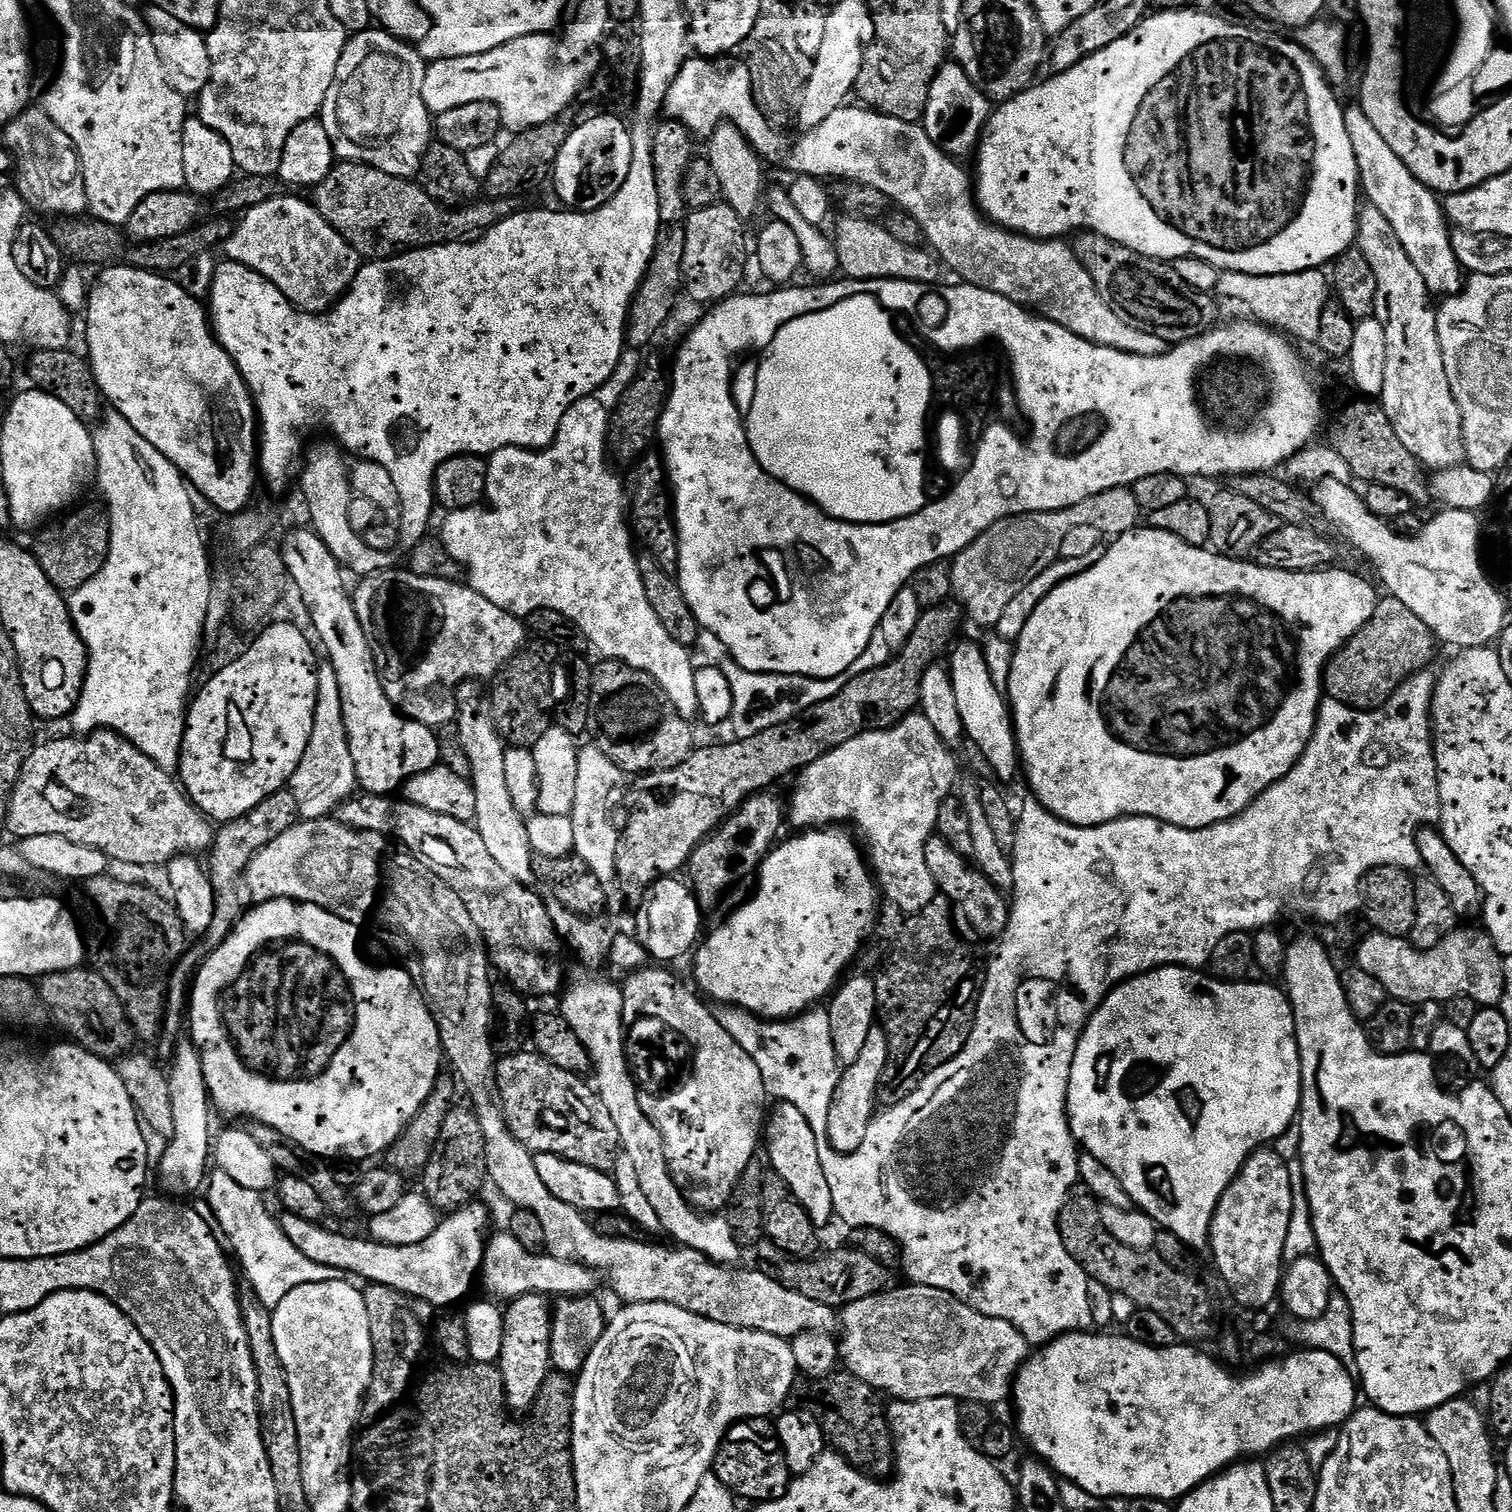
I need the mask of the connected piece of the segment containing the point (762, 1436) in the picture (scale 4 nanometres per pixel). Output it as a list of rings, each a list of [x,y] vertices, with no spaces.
[[[757,1418],[735,1424],[720,1444],[714,1475],[741,1501],[763,1502],[782,1498],[790,1483],[790,1473],[775,1423],[768,1418]]]

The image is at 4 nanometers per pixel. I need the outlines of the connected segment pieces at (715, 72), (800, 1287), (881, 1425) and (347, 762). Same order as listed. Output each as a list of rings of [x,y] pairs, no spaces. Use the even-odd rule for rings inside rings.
[[[740,58],[685,59],[680,73],[672,79],[664,99],[663,111],[671,119],[684,124],[693,137],[711,137],[720,124],[731,122],[752,144],[752,149],[765,161],[776,160],[788,148],[788,140],[781,129],[765,116],[752,93],[752,71]]]
[[[770,1239],[756,1241],[754,1245],[759,1271],[770,1278],[779,1280],[790,1290],[798,1294],[806,1294],[814,1302],[822,1302],[831,1308],[842,1310],[847,1304],[858,1302],[862,1298],[870,1298],[879,1292],[886,1292],[893,1287],[893,1269],[889,1265],[870,1258],[870,1254],[859,1252],[858,1249],[845,1246],[833,1252],[817,1255],[815,1258],[789,1258],[782,1249],[774,1246]]]
[[[837,1370],[817,1380],[797,1379],[792,1388],[790,1404],[793,1409],[809,1412],[819,1418],[831,1447],[845,1456],[861,1474],[888,1478],[894,1472],[894,1441],[885,1401],[880,1400],[883,1400],[881,1393],[862,1382],[862,1378],[847,1370]]]
[[[327,662],[321,663],[316,673],[318,698],[314,706],[314,730],[310,730],[306,754],[302,754],[302,762],[298,762],[298,770],[294,770],[290,781],[294,802],[298,802],[301,817],[306,820],[331,817],[358,788],[346,722],[342,718],[342,690],[338,690],[338,674],[334,674],[334,666]]]

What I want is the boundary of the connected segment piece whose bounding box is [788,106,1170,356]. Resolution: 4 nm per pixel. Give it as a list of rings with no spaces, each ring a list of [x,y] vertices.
[[[843,106],[836,110],[817,128],[805,131],[800,136],[802,138],[788,160],[793,173],[817,178],[836,176],[832,178],[857,180],[860,184],[874,186],[874,190],[882,190],[882,194],[886,194],[897,209],[909,212],[920,223],[925,241],[929,245],[932,243],[931,251],[947,267],[949,264],[960,275],[957,277],[963,283],[1002,294],[1016,304],[1040,308],[1036,310],[1043,319],[1053,320],[1058,326],[1078,334],[1078,338],[1128,352],[1131,356],[1161,356],[1169,351],[1167,340],[1151,336],[1142,330],[1134,330],[1134,326],[1126,326],[1126,322],[1122,322],[1122,318],[1118,318],[1118,314],[1110,310],[1090,274],[1082,266],[1082,262],[1078,262],[1071,243],[1060,238],[1035,240],[1032,236],[1022,236],[1019,232],[1009,232],[999,224],[993,224],[976,203],[974,180],[969,169],[967,172],[966,169],[959,168],[956,165],[959,163],[941,150],[919,123],[911,124],[902,122],[902,118],[883,116],[867,106],[850,107]]]

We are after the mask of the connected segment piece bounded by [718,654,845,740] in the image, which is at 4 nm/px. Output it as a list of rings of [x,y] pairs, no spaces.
[[[721,655],[718,665],[729,679],[730,688],[733,690],[733,710],[730,717],[730,725],[736,733],[735,739],[745,740],[754,738],[762,730],[770,730],[770,726],[785,724],[787,720],[793,720],[795,716],[801,716],[807,708],[814,706],[820,700],[830,698],[842,690],[845,682],[844,676],[835,676],[832,680],[819,682],[808,676],[777,676],[775,672],[751,672],[731,656]]]

